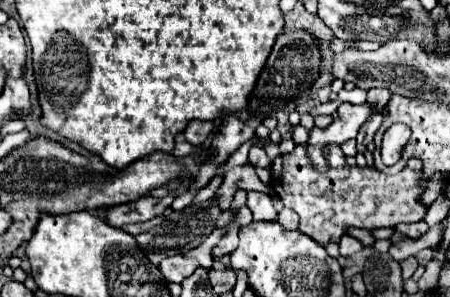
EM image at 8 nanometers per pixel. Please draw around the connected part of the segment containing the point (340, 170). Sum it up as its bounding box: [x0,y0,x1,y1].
[271,145,427,245]

